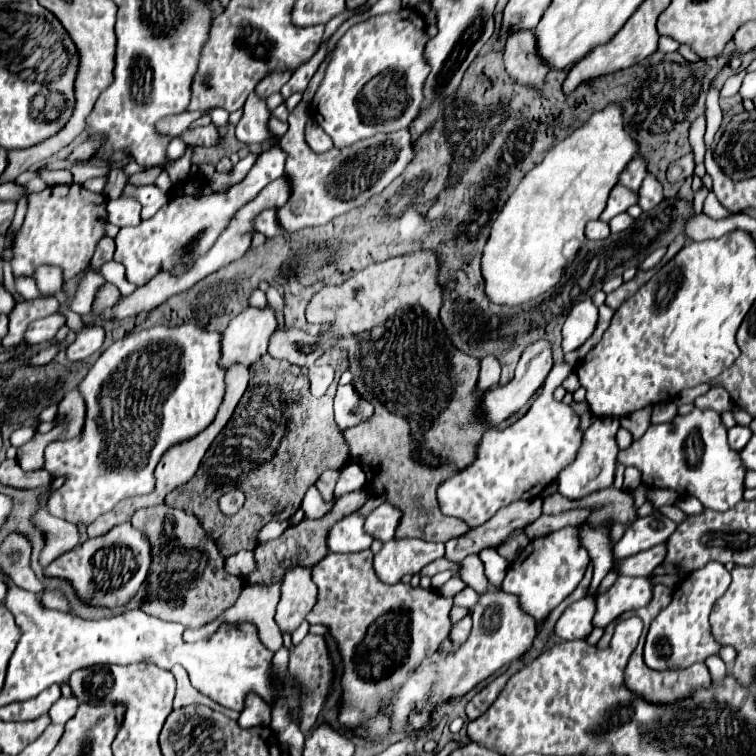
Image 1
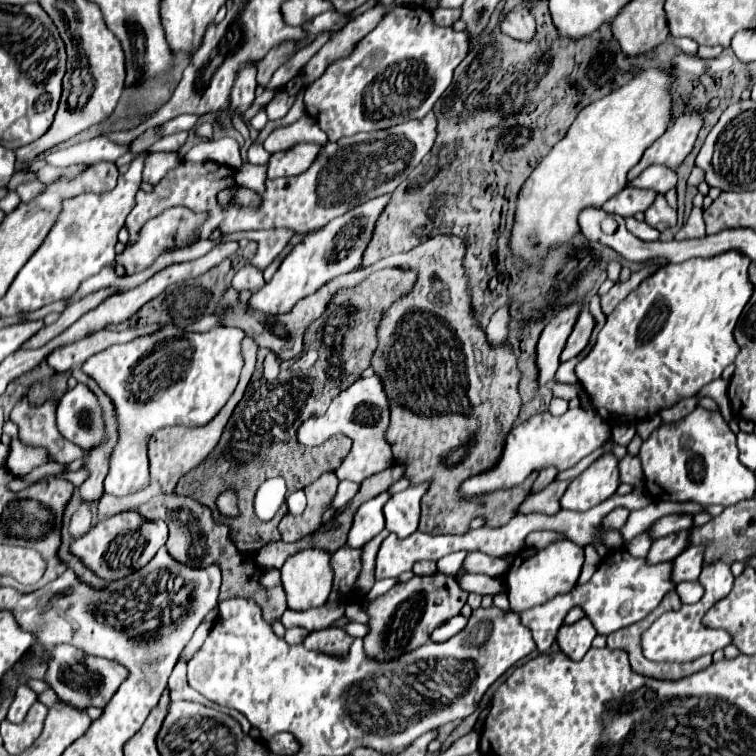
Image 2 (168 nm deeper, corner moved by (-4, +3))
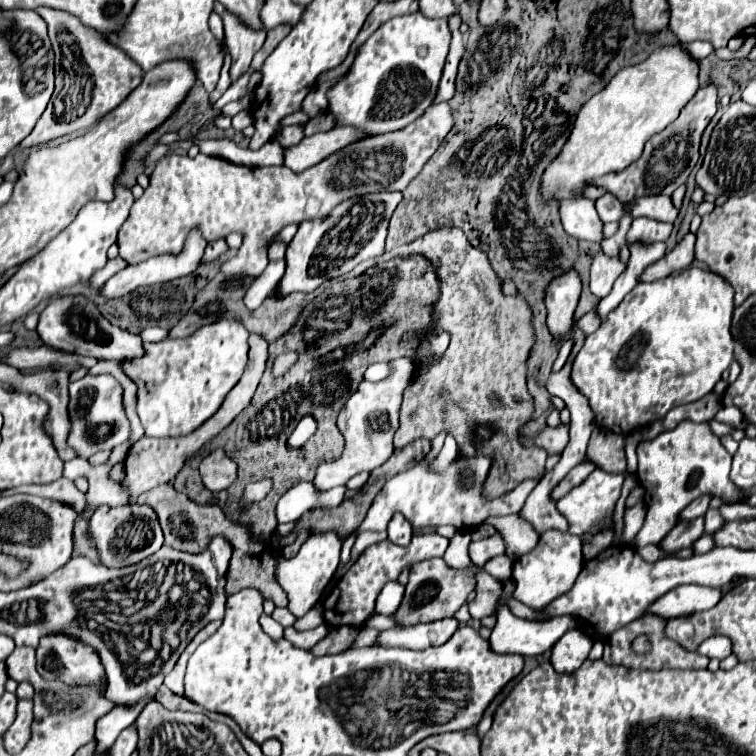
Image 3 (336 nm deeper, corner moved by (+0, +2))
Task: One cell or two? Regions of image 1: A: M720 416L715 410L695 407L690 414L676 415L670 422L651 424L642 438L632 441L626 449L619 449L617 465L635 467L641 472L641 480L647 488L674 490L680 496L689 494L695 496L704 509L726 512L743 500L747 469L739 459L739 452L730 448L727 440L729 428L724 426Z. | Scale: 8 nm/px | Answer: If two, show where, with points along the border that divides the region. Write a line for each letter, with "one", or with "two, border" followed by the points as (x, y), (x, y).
A: one

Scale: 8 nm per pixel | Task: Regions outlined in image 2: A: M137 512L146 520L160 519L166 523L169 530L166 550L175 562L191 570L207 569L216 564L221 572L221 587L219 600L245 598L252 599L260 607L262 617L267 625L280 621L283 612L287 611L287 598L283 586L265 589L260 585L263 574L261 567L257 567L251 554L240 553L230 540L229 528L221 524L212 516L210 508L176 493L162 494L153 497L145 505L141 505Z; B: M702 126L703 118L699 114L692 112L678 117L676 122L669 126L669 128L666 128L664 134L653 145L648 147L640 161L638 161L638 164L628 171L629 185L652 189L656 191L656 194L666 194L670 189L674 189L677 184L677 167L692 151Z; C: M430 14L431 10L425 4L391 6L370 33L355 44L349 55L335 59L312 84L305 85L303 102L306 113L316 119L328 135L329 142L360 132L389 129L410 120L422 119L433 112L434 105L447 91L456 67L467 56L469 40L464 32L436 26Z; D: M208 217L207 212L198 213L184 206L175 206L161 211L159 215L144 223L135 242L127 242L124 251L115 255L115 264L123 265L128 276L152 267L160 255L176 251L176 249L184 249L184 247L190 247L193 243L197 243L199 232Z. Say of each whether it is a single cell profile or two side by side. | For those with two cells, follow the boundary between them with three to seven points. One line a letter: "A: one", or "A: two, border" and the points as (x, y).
A: one
B: two, border (675, 171), (666, 164), (651, 164), (629, 182)
C: one
D: one

